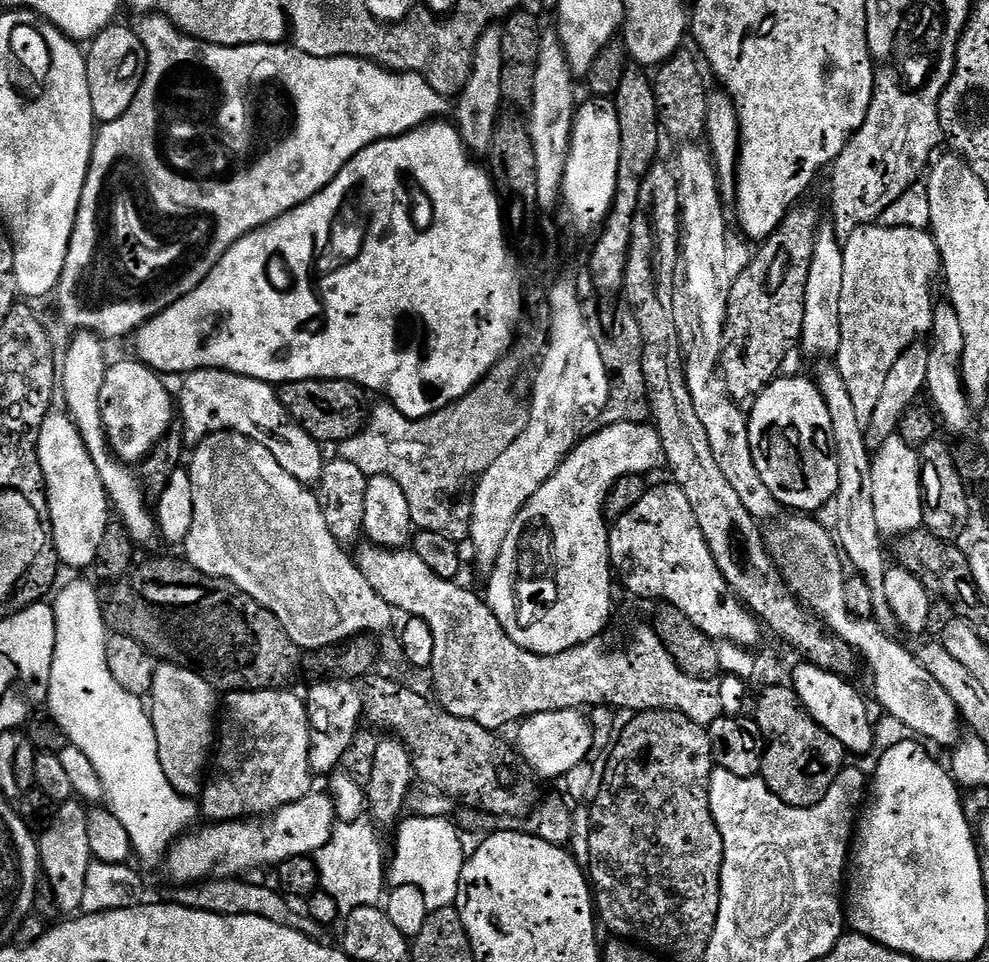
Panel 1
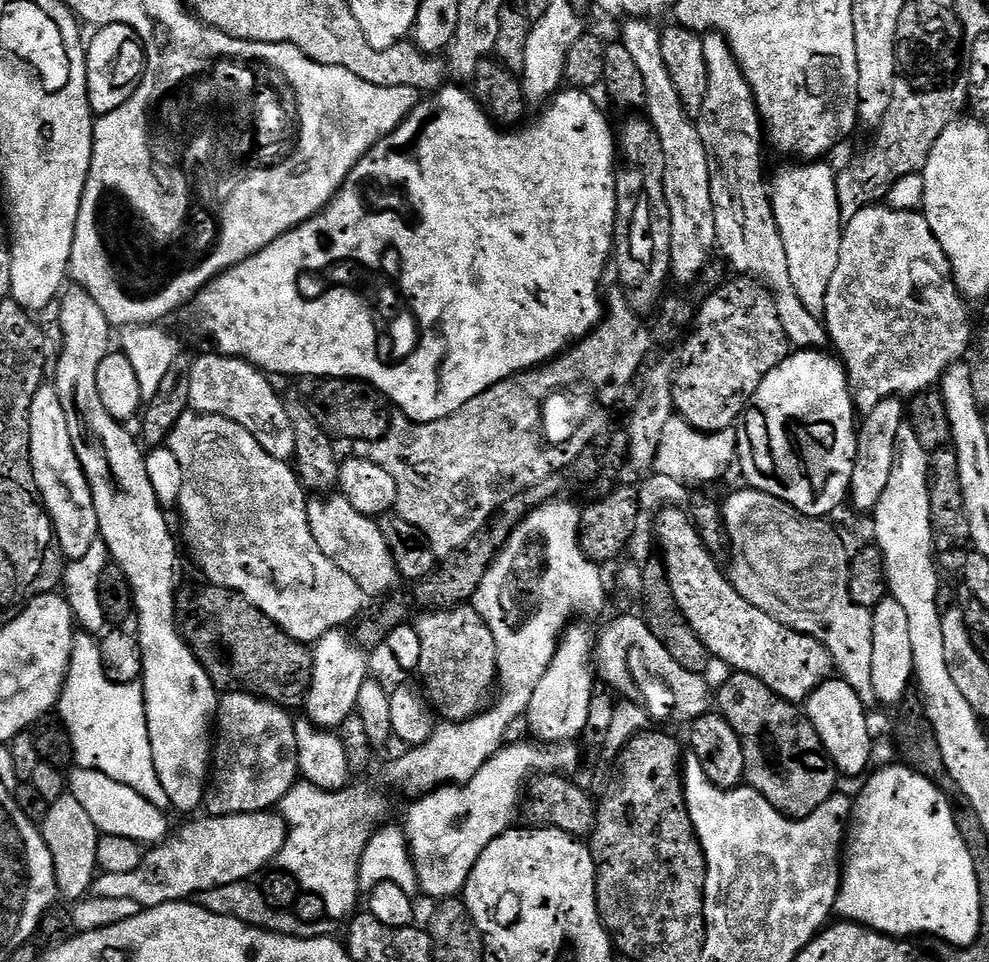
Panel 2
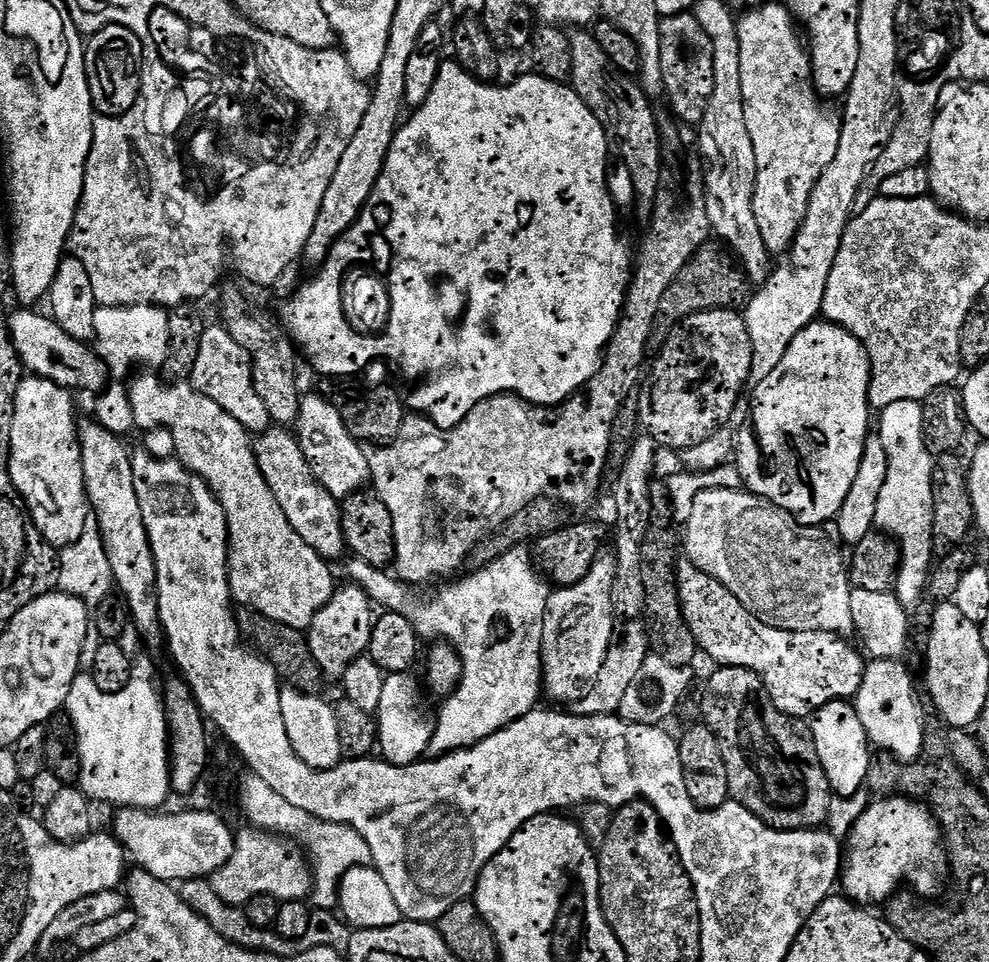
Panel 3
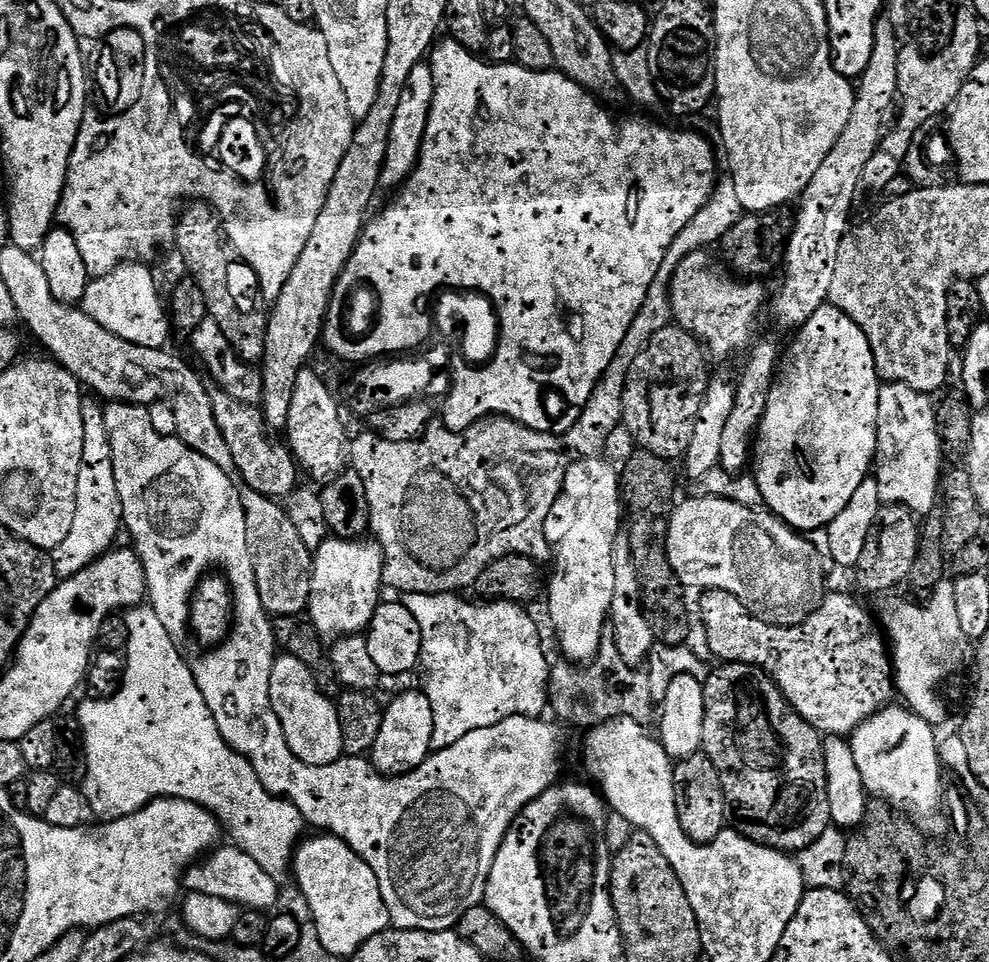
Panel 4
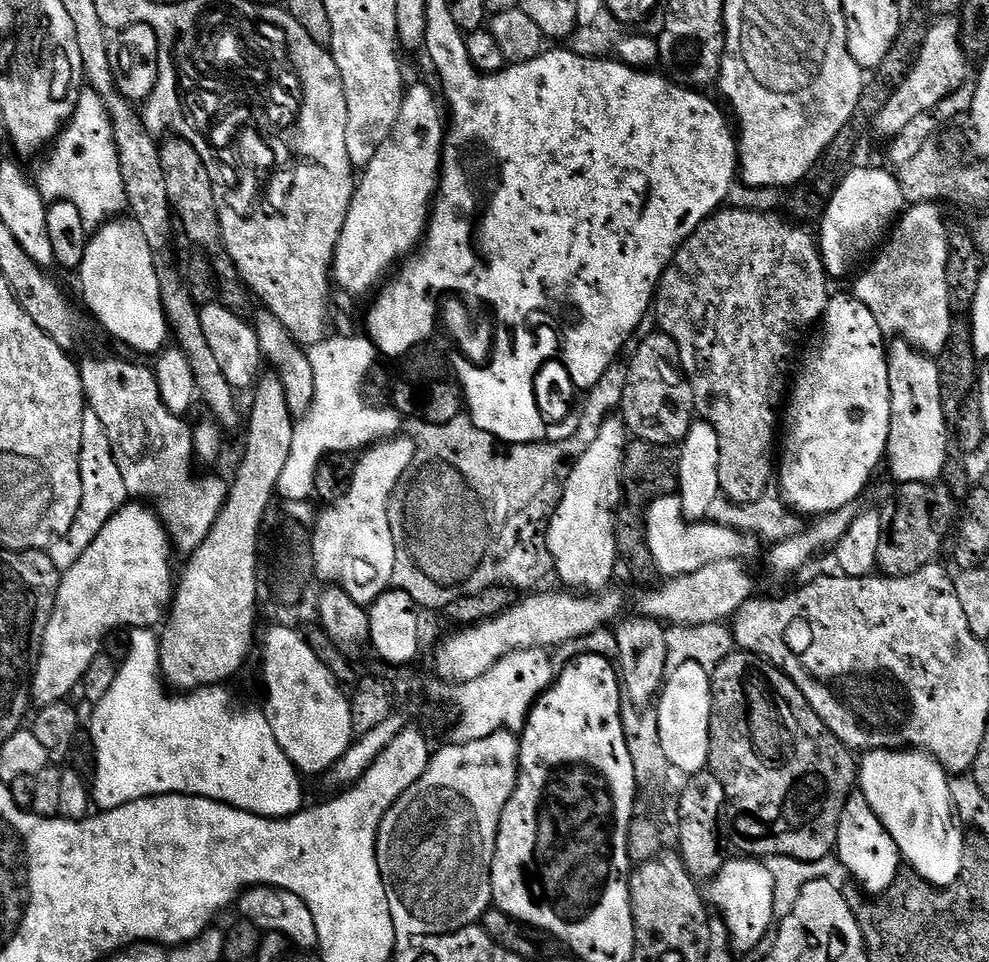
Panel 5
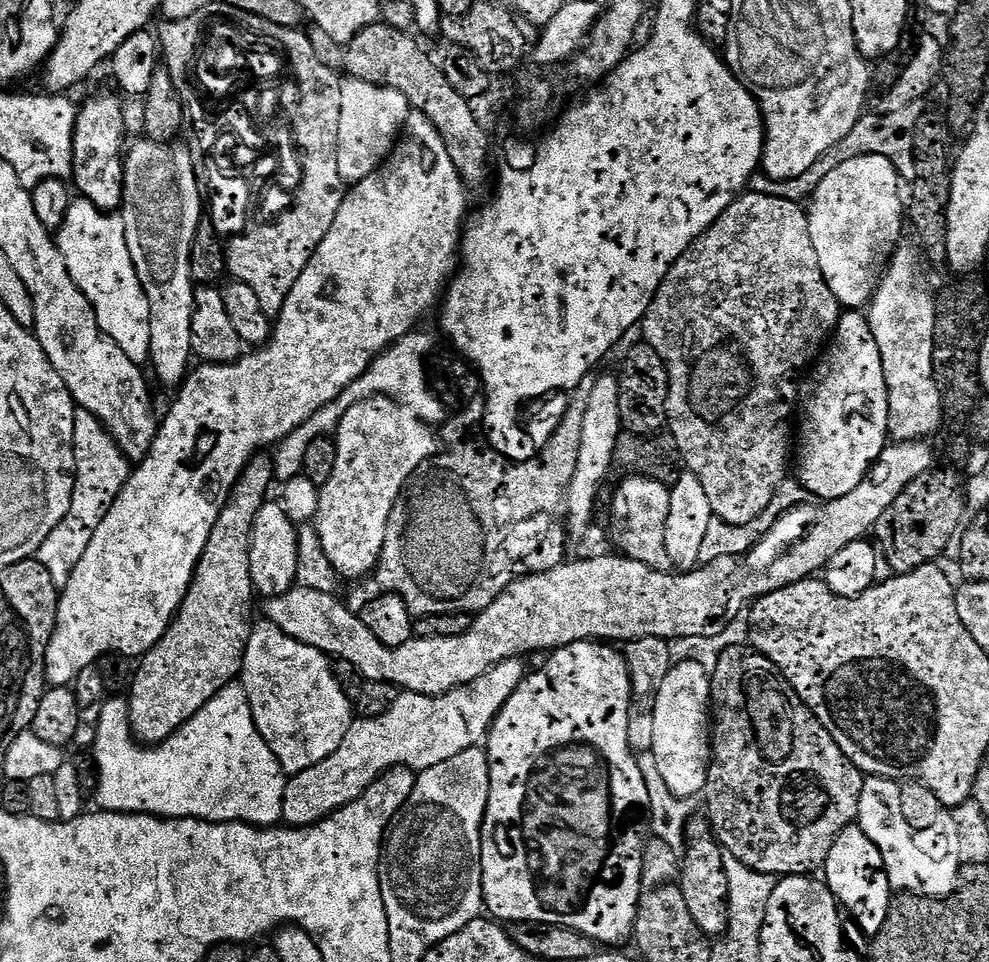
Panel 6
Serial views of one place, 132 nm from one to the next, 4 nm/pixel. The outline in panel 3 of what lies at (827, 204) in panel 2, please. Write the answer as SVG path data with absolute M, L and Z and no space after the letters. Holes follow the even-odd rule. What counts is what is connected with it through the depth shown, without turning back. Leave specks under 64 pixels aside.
M783 3L764 4L761 8L752 8L743 17L739 17L736 29L738 30L738 42L740 43L740 65L742 66L742 96L746 106L746 126L750 129L750 142L754 142L754 158L756 159L756 185L754 186L754 218L758 222L758 228L762 230L762 240L766 242L769 253L787 253L796 241L796 235L800 233L804 219L808 214L808 207L812 198L812 191L823 174L824 168L834 162L834 154L838 154L838 142L840 141L841 117L836 116L827 108L825 101L816 90L816 84L812 81L812 54L797 21Z

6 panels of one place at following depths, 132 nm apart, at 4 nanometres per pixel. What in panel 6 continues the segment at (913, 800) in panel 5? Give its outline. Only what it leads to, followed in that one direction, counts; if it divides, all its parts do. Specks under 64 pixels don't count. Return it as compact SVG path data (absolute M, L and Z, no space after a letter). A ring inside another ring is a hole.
M868 776L860 799L860 829L878 846L884 859L884 869L893 890L897 887L919 888L935 892L943 898L956 889L962 867L962 849L951 811L936 800L926 807L918 826L908 822L904 814L904 792L901 781L881 776Z

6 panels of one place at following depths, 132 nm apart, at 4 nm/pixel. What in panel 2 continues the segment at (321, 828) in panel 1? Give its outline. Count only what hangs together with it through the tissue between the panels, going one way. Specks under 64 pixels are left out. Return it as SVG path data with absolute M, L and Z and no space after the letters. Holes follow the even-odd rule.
M245 810L230 816L208 816L203 819L186 825L178 832L173 831L168 839L149 847L143 853L139 866L134 870L100 872L92 884L91 895L98 898L130 898L138 902L141 909L188 902L199 897L201 892L214 890L218 886L226 886L239 880L251 881L255 872L263 873L269 867L267 864L271 860L273 863L279 857L288 837L289 827L285 824L284 817L272 810Z

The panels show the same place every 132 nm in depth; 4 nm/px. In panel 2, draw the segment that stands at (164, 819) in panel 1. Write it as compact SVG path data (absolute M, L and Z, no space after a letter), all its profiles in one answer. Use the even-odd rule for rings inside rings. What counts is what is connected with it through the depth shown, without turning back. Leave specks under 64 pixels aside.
M80 634L72 642L72 661L68 667L68 677L60 692L58 705L59 719L64 721L72 739L72 755L81 768L99 770L114 782L122 782L154 806L164 808L166 801L162 782L154 770L152 751L146 746L123 748L120 744L132 744L136 732L146 729L143 683L112 684L106 678L100 665L100 645L92 634Z

